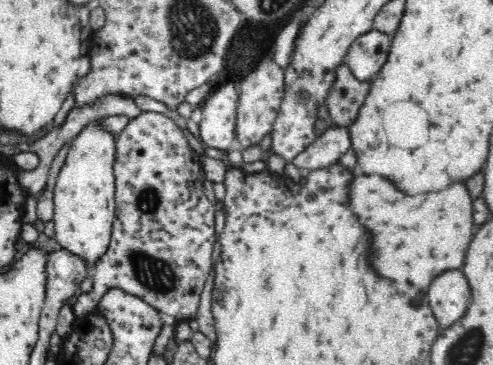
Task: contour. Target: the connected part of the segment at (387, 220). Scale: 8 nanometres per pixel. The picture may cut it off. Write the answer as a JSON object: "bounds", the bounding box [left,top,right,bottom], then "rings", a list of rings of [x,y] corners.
{"bounds":[350,176,472,290],"rings":[[[360,176],[350,184],[350,206],[370,232],[370,264],[380,276],[392,278],[400,270],[408,270],[412,276],[416,272],[412,286],[428,290],[430,280],[438,274],[462,266],[472,238],[472,200],[462,184],[442,192],[406,196],[386,178]]]}

